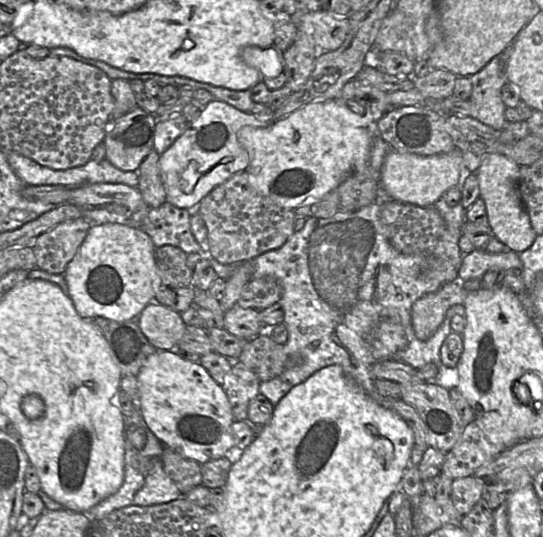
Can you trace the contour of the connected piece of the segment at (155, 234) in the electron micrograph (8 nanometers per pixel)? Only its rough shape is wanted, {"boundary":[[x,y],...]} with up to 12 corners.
{"boundary":[[166,201],[139,229],[155,247],[173,245],[211,260],[191,232],[187,209]]}

